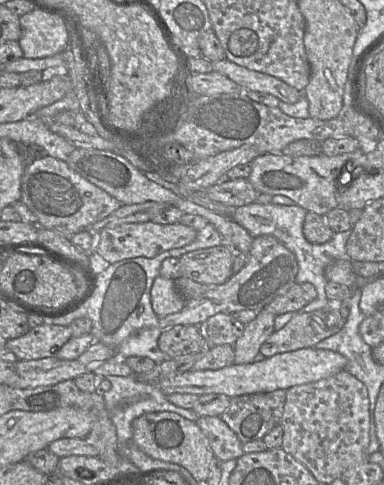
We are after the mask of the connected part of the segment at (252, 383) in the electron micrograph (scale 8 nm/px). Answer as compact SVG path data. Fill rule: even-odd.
M310 347L276 354L259 362L232 364L218 370L186 371L163 379L156 386L166 396L173 393L197 396L222 394L232 398L246 394L268 393L278 389L288 390L294 386L317 382L344 370L346 364L347 359L337 352Z

